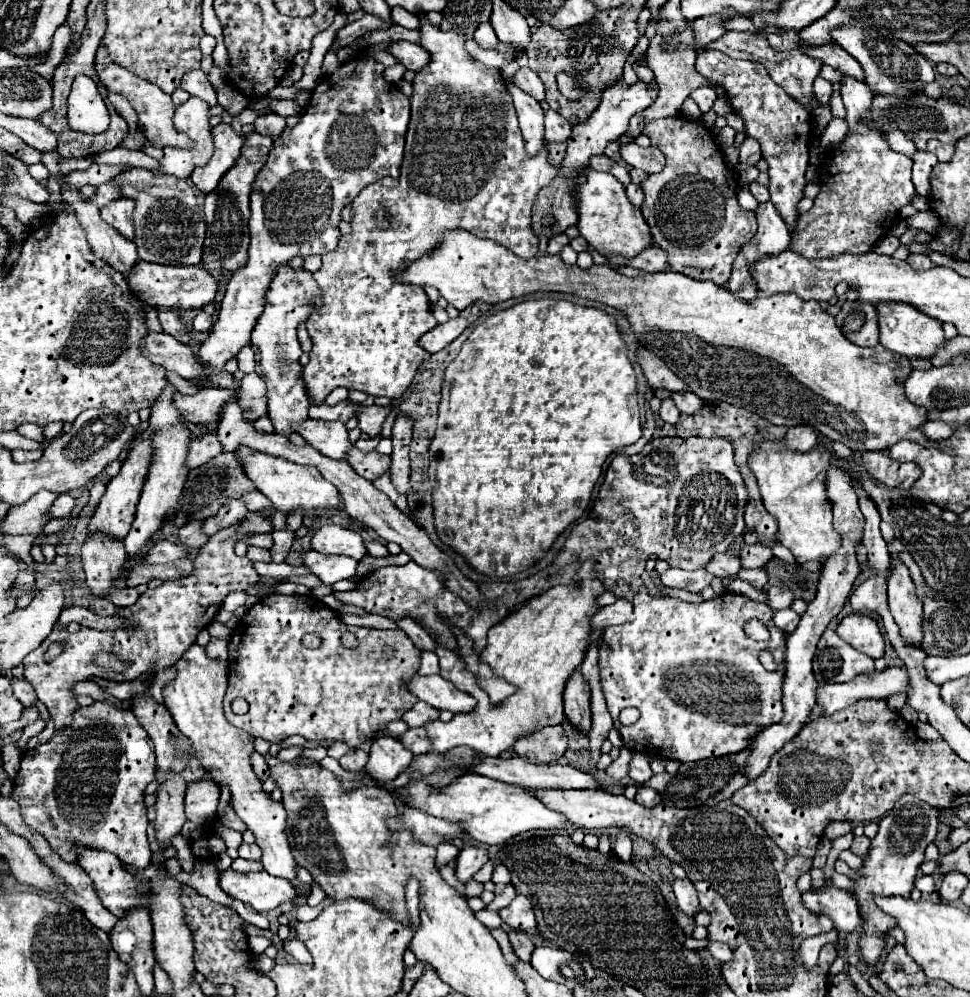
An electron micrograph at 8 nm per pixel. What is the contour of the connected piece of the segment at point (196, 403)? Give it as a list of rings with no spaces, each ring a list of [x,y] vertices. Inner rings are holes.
[[[217,388],[199,390],[195,396],[177,394],[177,398],[173,398],[173,406],[181,410],[187,422],[203,426],[215,426],[219,408],[227,402],[231,402],[229,390],[217,390]]]

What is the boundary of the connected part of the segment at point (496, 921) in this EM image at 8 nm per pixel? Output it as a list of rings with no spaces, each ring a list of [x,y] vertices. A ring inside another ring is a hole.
[[[482,910],[475,913],[476,918],[483,923],[487,928],[493,930],[502,925],[502,920],[499,914],[495,911]]]

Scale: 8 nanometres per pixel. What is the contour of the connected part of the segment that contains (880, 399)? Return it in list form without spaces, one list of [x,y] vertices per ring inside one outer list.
[[[465,230],[447,232],[445,240],[429,256],[413,262],[403,274],[397,274],[397,280],[423,288],[435,286],[441,296],[459,312],[477,300],[483,300],[485,304],[499,304],[533,292],[563,292],[583,296],[621,310],[627,316],[639,344],[657,354],[669,366],[669,370],[683,378],[689,390],[701,400],[731,402],[737,408],[751,410],[761,418],[787,428],[809,424],[829,440],[843,442],[853,452],[883,452],[899,440],[909,440],[921,446],[937,446],[947,454],[953,454],[953,450],[943,442],[933,442],[925,436],[925,408],[909,404],[905,398],[903,384],[913,370],[909,358],[893,354],[881,344],[873,348],[861,348],[849,342],[837,328],[835,318],[829,316],[819,302],[805,302],[795,294],[761,296],[753,302],[743,302],[713,282],[699,282],[677,272],[627,278],[617,270],[611,270],[607,264],[593,264],[591,268],[581,270],[577,264],[565,264],[561,256],[541,254],[525,260],[515,256],[505,246],[493,240],[475,238]]]

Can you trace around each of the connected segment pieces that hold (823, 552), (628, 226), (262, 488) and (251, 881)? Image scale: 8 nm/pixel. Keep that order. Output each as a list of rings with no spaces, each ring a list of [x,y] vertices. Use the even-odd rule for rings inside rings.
[[[765,440],[749,458],[749,466],[757,476],[763,504],[779,522],[777,540],[791,550],[799,564],[817,560],[825,562],[841,546],[839,534],[831,524],[831,502],[825,494],[825,474],[831,466],[831,452],[817,444],[809,452],[795,452],[783,440]]]
[[[589,170],[577,178],[577,208],[579,208],[579,234],[601,254],[621,254],[625,258],[635,258],[641,250],[653,244],[649,224],[645,222],[639,208],[635,208],[625,196],[625,186],[617,182],[615,176]]]
[[[239,446],[235,450],[237,458],[241,458],[241,466],[245,470],[245,476],[255,484],[259,492],[263,492],[271,504],[281,512],[291,510],[325,510],[321,518],[327,518],[327,514],[335,512],[339,508],[339,492],[337,488],[327,482],[317,468],[313,466],[299,466],[285,458],[273,458],[269,454],[261,454],[259,450],[249,450],[247,446]]]
[[[229,868],[219,874],[219,886],[227,896],[249,904],[257,912],[269,912],[281,902],[293,902],[301,896],[301,890],[289,880],[275,878],[265,870],[241,874]]]

